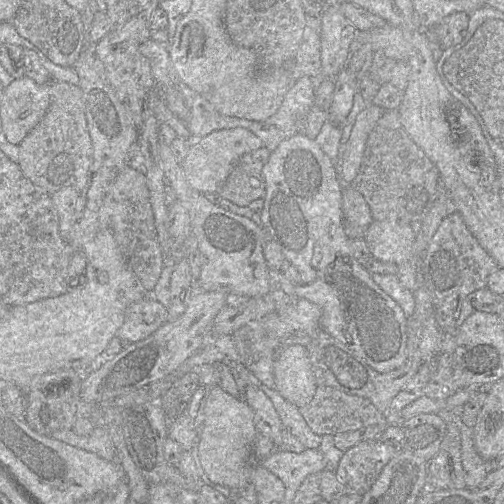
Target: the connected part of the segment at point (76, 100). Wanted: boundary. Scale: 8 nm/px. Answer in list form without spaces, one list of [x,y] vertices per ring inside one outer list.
[[[52,80],[50,106],[42,120],[19,144],[18,165],[23,174],[49,195],[71,187],[83,191],[90,180],[93,146],[87,127],[81,87]]]

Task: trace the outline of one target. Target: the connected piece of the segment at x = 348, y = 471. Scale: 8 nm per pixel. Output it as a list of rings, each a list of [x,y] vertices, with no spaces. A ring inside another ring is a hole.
[[[372,439],[363,440],[345,450],[335,473],[346,493],[365,494],[369,491],[399,448]]]

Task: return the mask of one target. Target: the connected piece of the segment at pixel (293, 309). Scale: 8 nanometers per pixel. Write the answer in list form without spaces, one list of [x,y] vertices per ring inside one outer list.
[[[299,298],[295,303],[277,312],[251,320],[235,332],[212,336],[195,354],[180,365],[178,377],[204,364],[238,362],[243,364],[265,386],[275,388],[274,363],[280,350],[290,344],[309,346],[320,326],[321,308],[307,299]]]

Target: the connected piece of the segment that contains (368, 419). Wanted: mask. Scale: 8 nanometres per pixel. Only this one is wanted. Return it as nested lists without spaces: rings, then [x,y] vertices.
[[[318,386],[312,400],[298,408],[311,430],[320,436],[341,434],[386,422],[386,412],[378,410],[369,399],[328,386]]]

